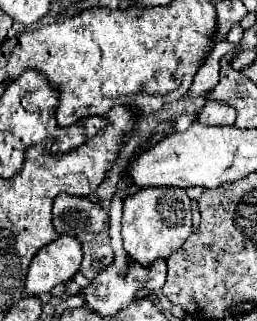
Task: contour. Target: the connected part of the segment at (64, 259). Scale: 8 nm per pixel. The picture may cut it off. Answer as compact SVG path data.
M60 235L50 245L42 247L32 263L26 277L26 293L40 295L48 293L58 283L70 279L82 263L82 243L78 237Z

